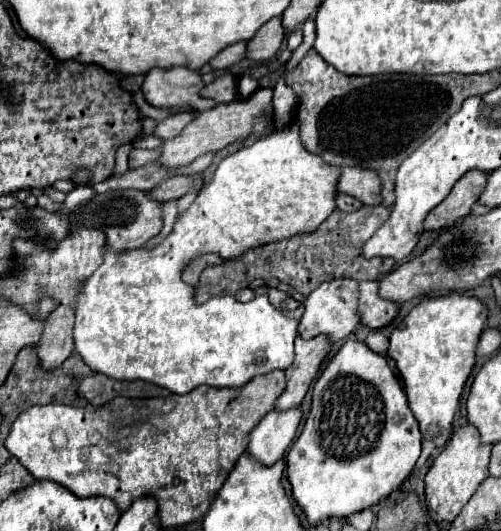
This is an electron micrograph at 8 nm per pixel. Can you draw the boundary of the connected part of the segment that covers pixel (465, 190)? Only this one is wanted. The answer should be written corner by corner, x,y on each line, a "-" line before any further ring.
473,169
473,171
465,173
455,183
451,193
427,215
425,231
433,231
433,229
441,229
445,225
453,225
457,219
469,215
471,205
477,201
483,187
485,187
485,173
483,171

